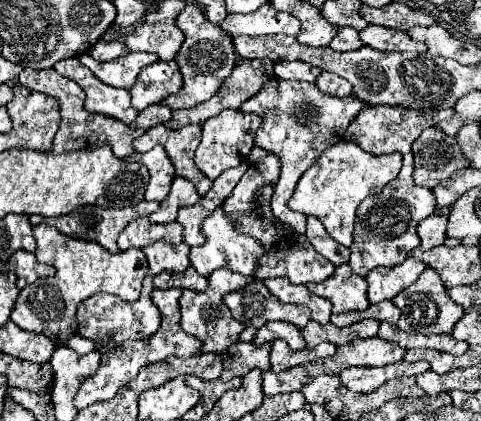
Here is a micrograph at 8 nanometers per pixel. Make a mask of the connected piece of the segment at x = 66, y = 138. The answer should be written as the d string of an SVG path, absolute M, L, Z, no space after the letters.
M24 68L18 76L20 84L24 84L26 88L32 88L36 92L42 92L42 94L52 94L60 100L60 114L62 114L62 120L60 120L60 130L56 132L56 138L54 138L54 146L52 146L52 152L54 154L60 154L60 152L68 152L68 150L88 150L88 148L98 148L102 144L110 144L114 154L118 158L128 158L134 148L132 148L132 140L138 138L144 130L134 130L130 126L126 126L124 122L120 120L112 120L110 116L100 116L100 114L92 114L92 112L86 112L84 110L84 90L60 76L54 68L50 70L32 70L32 68Z

